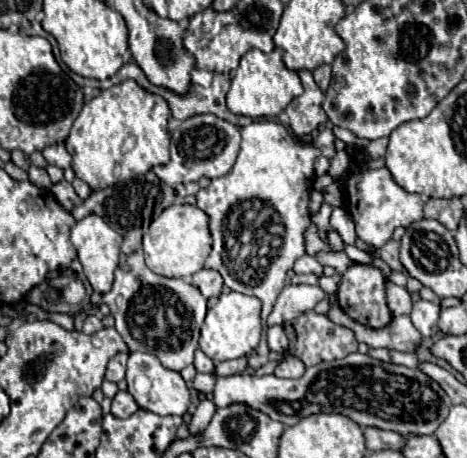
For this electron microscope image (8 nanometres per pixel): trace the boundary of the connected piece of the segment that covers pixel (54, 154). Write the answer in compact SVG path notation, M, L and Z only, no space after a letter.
M62 142L44 148L42 154L44 154L44 158L46 158L48 164L54 164L54 166L58 166L58 168L68 168L68 166L70 166L70 160L72 160Z

